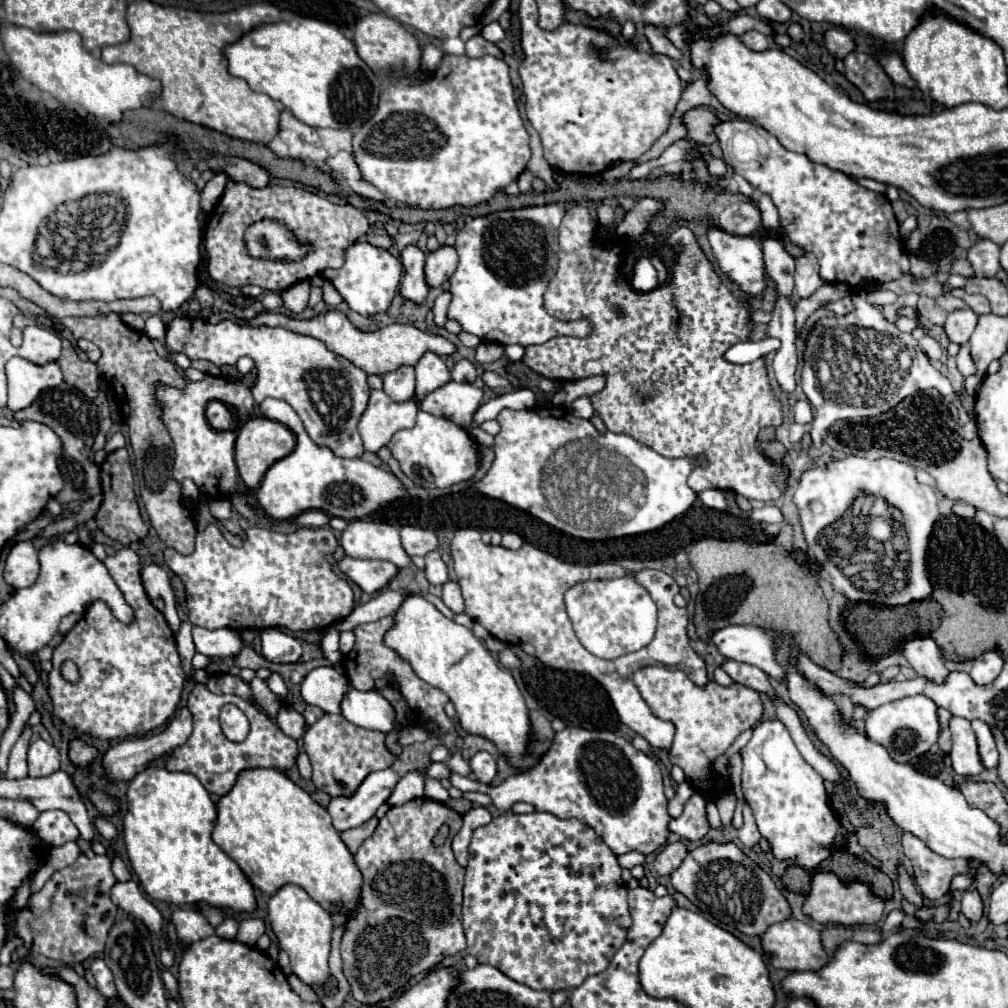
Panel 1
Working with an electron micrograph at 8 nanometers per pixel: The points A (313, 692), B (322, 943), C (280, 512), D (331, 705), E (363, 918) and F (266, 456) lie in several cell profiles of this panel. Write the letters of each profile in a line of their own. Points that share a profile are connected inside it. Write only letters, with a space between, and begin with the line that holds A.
A D
B
C
E
F

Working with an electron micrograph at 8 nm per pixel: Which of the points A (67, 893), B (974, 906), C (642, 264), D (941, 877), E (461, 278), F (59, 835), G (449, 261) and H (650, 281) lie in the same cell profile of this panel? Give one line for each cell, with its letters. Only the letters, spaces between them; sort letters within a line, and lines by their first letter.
A
B
C H
D
E
F
G

